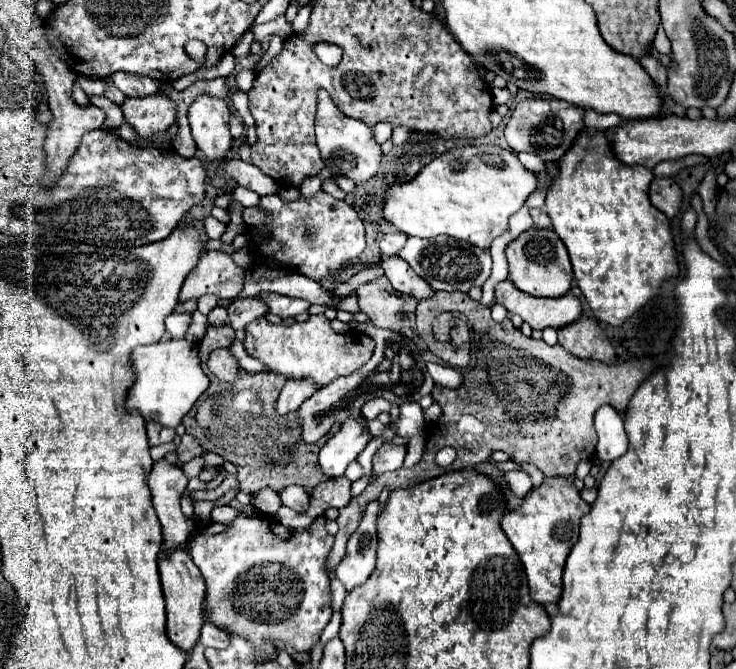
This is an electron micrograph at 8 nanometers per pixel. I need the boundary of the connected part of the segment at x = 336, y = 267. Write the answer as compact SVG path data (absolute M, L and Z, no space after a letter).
M319 190L311 200L299 198L295 202L283 202L277 194L263 196L261 206L265 212L259 208L243 208L241 216L247 226L269 232L255 252L273 266L291 268L309 278L331 278L365 250L363 222L345 200L337 200Z

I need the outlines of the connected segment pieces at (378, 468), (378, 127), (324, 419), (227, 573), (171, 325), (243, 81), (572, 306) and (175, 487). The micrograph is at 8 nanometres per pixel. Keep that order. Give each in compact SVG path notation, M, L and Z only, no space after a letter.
M383 442L383 446L373 456L373 474L383 474L401 468L405 454L407 454L407 446L393 446Z
M381 122L381 124L375 124L375 128L373 128L373 134L375 134L375 140L377 140L379 144L387 142L387 140L391 138L391 132L393 132L393 126L391 126L391 124L387 124L387 122Z
M363 324L361 330L375 340L375 354L363 368L353 372L351 376L333 380L329 386L323 386L313 398L305 400L305 404L299 408L299 414L303 418L305 442L317 442L321 436L329 432L329 428L335 422L345 422L347 418L361 414L359 412L361 406L371 398L385 398L393 404L405 404L405 402L419 402L423 396L431 394L435 384L431 384L425 360L421 358L421 352L413 340L397 332L375 328L373 324Z
M241 512L231 524L209 524L201 528L189 544L191 558L207 584L203 606L211 610L209 620L227 632L237 632L251 640L257 648L273 648L289 642L297 652L311 650L331 620L331 588L325 564L333 548L333 536L325 530L325 522L325 516L319 516L305 532L293 532L285 526L279 532L273 516L247 516Z
M173 312L167 320L165 320L165 326L167 326L167 334L171 338L183 338L187 328L191 324L191 314L189 312L183 312L183 314L177 314Z
M243 70L243 72L239 72L239 76L235 78L237 88L239 88L239 90L245 90L245 92L249 92L249 90L251 90L253 80L255 80L255 76L253 76L253 72L251 72L251 70Z
M511 280L495 286L495 302L503 304L511 314L519 314L533 330L563 328L581 316L579 298L571 292L559 298L535 298L513 288Z
M161 458L159 462L153 462L151 474L149 474L149 488L151 488L151 496L153 496L155 514L157 514L157 518L161 522L161 528L163 528L163 552L165 554L169 554L169 552L177 550L179 546L187 544L189 538L195 534L195 522L183 516L181 504L179 504L181 496L187 490L187 482L189 482L189 478L183 474L181 466L171 464L165 458Z

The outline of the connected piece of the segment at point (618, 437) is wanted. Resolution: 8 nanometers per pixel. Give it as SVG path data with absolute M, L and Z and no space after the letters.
M601 406L595 414L595 428L599 436L597 458L603 462L613 462L627 452L627 434L623 428L623 418L611 406Z

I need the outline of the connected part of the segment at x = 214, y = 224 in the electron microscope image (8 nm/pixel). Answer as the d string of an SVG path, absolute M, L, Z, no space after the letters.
M205 218L205 220L203 220L203 228L205 228L205 234L207 234L211 240L221 238L221 234L225 232L225 224L221 224L221 222L215 220L215 218Z

